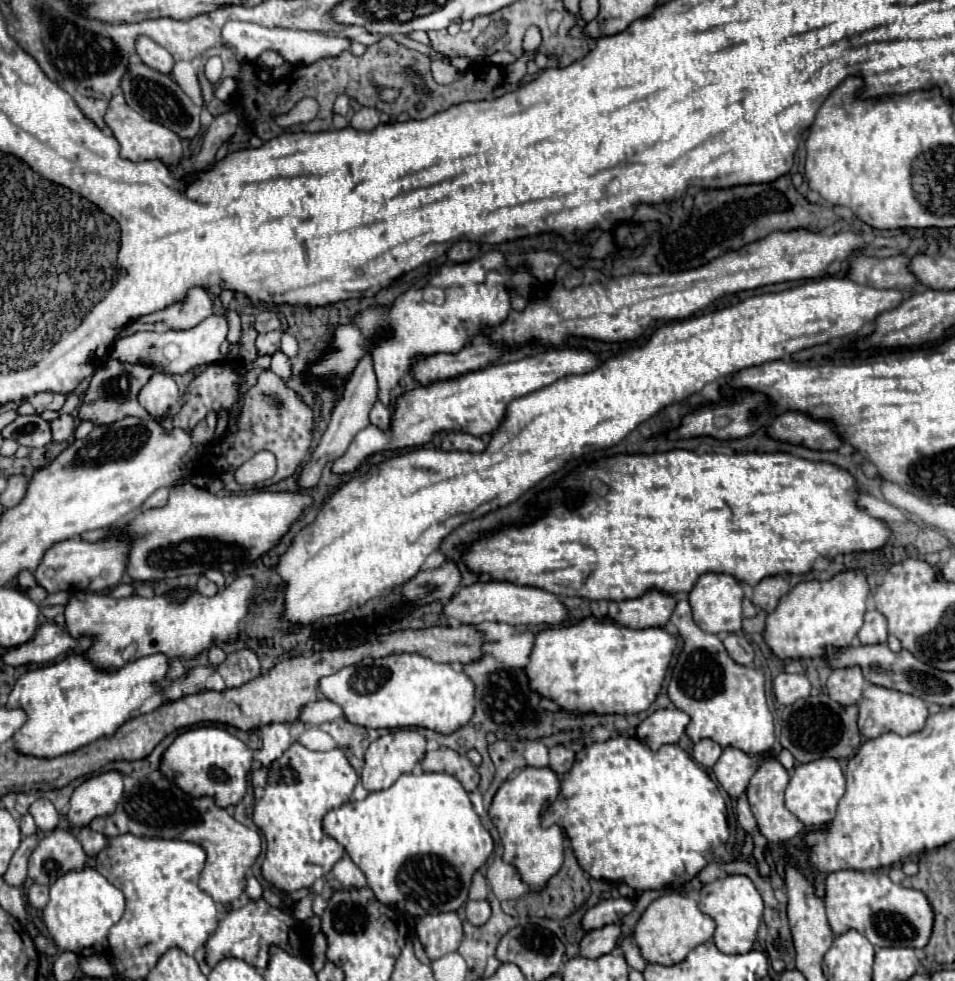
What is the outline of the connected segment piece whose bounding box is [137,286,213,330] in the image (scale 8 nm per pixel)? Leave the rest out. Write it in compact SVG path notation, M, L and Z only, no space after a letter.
M195 286L191 288L183 300L155 312L137 318L137 322L165 322L171 330L189 330L197 326L201 320L213 314L213 304L211 304L211 294L209 290Z

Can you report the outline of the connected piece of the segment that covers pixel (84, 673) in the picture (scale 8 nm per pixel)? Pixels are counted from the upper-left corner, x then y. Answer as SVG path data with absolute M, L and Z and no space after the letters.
M69 654L61 662L21 674L7 700L7 708L21 708L27 714L27 722L11 738L13 750L33 758L57 758L75 752L81 746L87 746L87 742L93 742L107 734L115 734L115 730L125 720L129 720L131 712L137 710L149 696L157 692L157 686L165 682L167 672L169 672L169 662L167 656L163 654L153 654L127 662L123 668L113 672L99 672L83 654Z

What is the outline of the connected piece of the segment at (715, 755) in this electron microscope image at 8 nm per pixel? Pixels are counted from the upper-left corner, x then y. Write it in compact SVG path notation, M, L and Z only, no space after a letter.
M701 740L701 742L697 742L695 748L693 748L693 758L695 758L695 762L699 762L701 766L711 768L711 766L715 766L715 762L719 760L721 752L723 752L723 750L721 750L721 746L719 746L717 742L713 742L713 740Z

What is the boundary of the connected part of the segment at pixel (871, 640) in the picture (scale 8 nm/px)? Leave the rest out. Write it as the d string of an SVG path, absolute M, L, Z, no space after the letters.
M869 610L865 614L865 624L859 630L861 644L885 644L887 642L887 620L881 612Z

